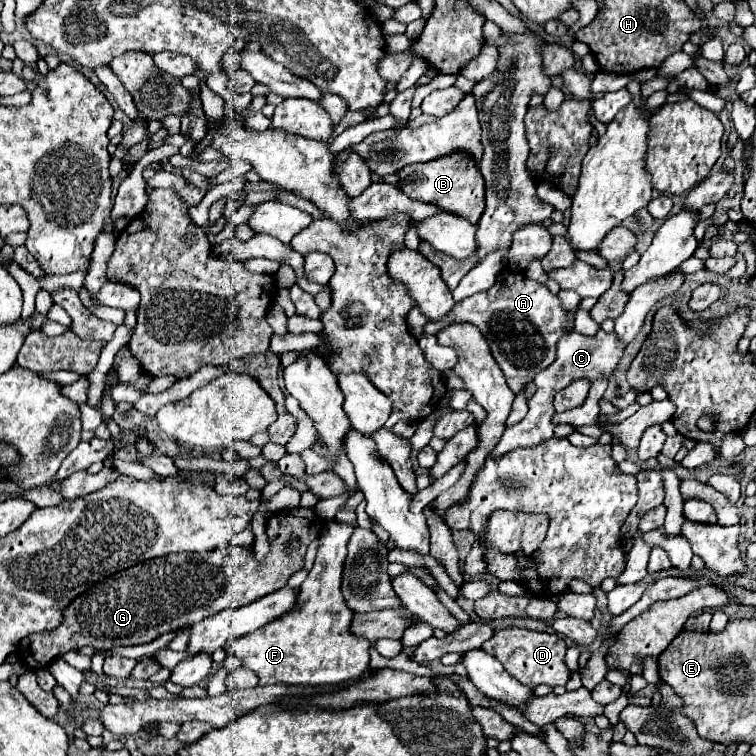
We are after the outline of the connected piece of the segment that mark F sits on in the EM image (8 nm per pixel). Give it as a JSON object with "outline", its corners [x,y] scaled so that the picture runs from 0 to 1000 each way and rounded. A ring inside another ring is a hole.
{"outline":[[[429,692],[415,750],[410,753],[407,766],[397,774],[392,790],[394,800],[341,835],[304,848],[307,865],[344,896],[344,906],[447,906],[476,896],[487,885],[489,851],[463,840],[466,808],[458,803],[450,782],[458,721],[466,705],[468,697],[460,692]]]}

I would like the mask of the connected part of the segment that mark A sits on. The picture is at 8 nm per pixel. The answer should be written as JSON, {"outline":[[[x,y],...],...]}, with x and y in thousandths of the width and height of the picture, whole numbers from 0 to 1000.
{"outline":[[[667,356],[659,369],[659,374],[653,374],[646,385],[638,385],[638,388],[630,388],[614,398],[606,398],[598,411],[590,417],[590,422],[582,422],[582,425],[566,426],[561,435],[563,442],[577,443],[579,438],[590,435],[593,430],[601,430],[601,427],[624,427],[635,435],[635,440],[640,443],[640,448],[646,451],[648,456],[648,464],[656,475],[656,480],[661,483],[661,488],[667,491],[669,499],[706,499],[712,491],[722,488],[728,480],[733,480],[735,475],[735,456],[738,456],[738,448],[749,440],[749,438],[757,438],[759,433],[759,419],[754,411],[749,411],[743,406],[743,398],[730,390],[720,377],[709,374],[709,372],[701,372],[690,358],[675,358],[675,356]]]}

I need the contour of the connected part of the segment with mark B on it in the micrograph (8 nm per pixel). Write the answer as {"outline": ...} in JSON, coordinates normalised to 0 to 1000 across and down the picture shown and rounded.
{"outline":[[[601,202],[593,208],[582,208],[566,216],[548,216],[534,221],[529,229],[532,255],[537,255],[548,266],[577,271],[593,282],[608,284],[619,290],[622,295],[632,295],[638,279],[640,279],[640,237],[622,205]]]}

